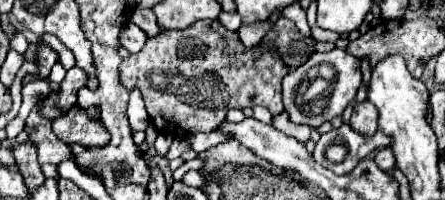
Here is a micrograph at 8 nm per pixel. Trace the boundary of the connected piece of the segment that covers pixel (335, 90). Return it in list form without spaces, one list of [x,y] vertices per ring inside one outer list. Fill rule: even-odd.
[[[334,48],[330,52],[314,52],[302,66],[288,72],[282,82],[282,94],[284,94],[284,110],[290,114],[290,120],[296,124],[306,124],[310,128],[318,128],[320,124],[332,120],[334,116],[340,116],[344,108],[356,98],[358,88],[362,84],[362,72],[360,72],[360,60],[352,56],[350,52],[342,48]],[[320,64],[330,64],[334,68],[334,78],[326,80],[318,76]]]

